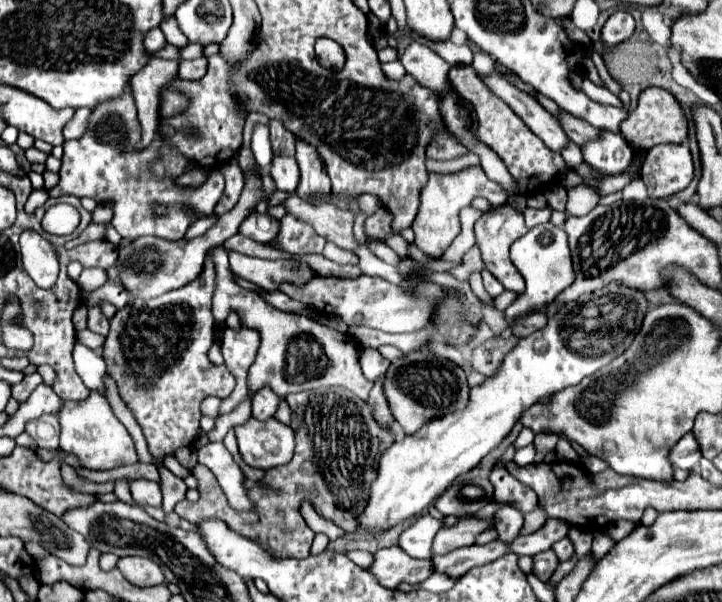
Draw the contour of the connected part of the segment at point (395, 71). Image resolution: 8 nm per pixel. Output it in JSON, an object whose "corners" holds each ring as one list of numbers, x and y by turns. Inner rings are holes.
{"corners":[[399,60,387,62,387,64,383,64,381,68,383,68,383,72,385,72,385,76,387,76,389,80,401,80,401,78,405,76,405,68,401,66]]}

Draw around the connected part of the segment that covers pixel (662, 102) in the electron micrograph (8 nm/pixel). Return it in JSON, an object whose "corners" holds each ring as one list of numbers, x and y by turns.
{"corners":[[649,88,641,92,637,108,627,116,625,122,621,122,621,132,627,140,631,140,635,146,641,146,641,148,653,148,653,146,667,144,667,142,681,144,687,140,689,122,681,104,671,92,661,90,661,88]]}

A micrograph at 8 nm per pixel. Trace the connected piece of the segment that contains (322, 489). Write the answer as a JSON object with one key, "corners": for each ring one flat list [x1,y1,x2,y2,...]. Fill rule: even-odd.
{"corners":[[321,388,289,394,285,396,285,400,293,410,291,428,297,442,295,456,289,464,271,468,265,474,263,482,271,486,269,492,265,492,263,488,251,490,255,510,233,510,225,502,225,494,213,472,197,464,193,468,193,476,199,482,197,488,201,498,195,504,187,500,179,502,175,506,175,512,189,522,201,522,209,518,225,520,231,530,239,532,241,536,255,538,255,542,263,550,277,558,307,558,315,534,299,514,301,500,309,498,323,518,335,522,345,532,351,532,353,514,357,514,357,510,365,506,365,498,369,498,369,482,373,482,373,474,377,474,377,460,395,442,395,436,393,430,383,428,373,418,367,402,343,388]]}

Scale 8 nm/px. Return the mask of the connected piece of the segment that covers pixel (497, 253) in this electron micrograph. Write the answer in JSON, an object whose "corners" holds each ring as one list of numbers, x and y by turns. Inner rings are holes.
{"corners":[[509,202,493,208,491,212,483,214,477,222,475,222,475,234,477,234,477,246,481,250,483,256,483,264,485,268,505,286,505,290,513,290,513,292,523,292,525,290,525,282,519,274,519,270,513,266,511,258,509,258,509,246,527,232,525,220,521,210,517,210,515,206,511,206]]}

